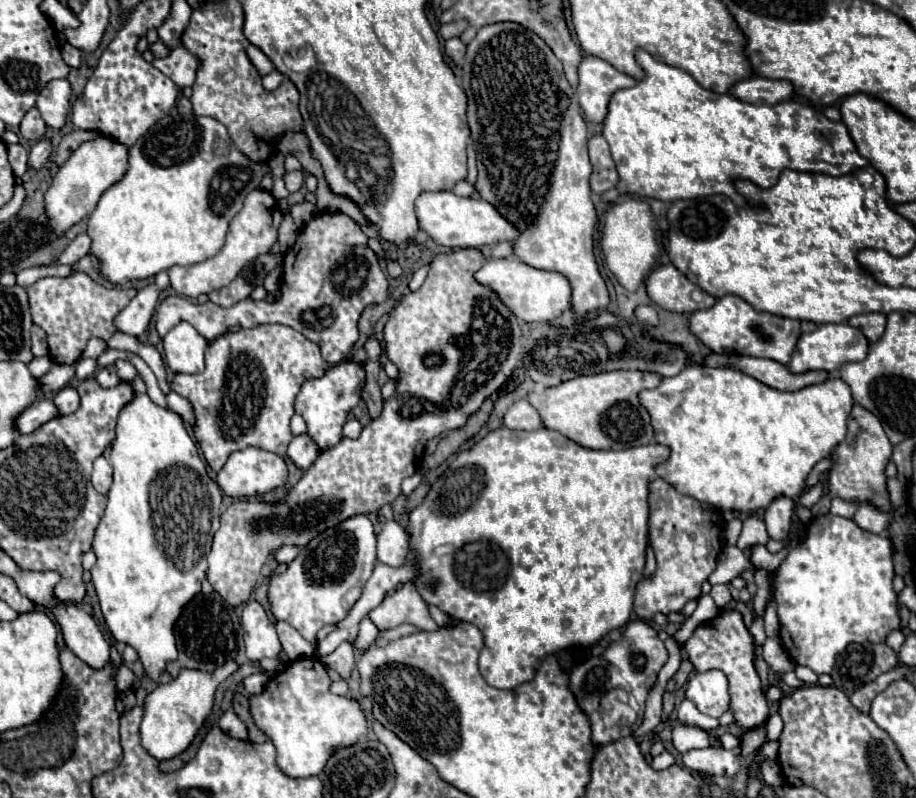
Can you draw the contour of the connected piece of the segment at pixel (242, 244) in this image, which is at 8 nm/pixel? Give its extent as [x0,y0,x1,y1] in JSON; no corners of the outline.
[169,191,281,297]

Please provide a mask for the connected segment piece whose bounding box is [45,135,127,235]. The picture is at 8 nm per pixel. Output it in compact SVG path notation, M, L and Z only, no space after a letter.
M95 137L93 141L83 143L57 171L51 187L45 193L45 211L49 225L55 235L65 235L75 223L85 219L93 207L97 207L97 199L105 187L111 187L125 175L125 155L127 147L109 139L109 137Z

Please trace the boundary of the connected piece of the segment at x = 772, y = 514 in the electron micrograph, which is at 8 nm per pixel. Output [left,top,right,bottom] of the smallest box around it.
[763,497,793,539]

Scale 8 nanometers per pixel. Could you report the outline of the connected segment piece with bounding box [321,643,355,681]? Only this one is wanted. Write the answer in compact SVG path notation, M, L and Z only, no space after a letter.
M343 643L335 653L331 653L329 657L323 657L321 661L323 661L325 667L339 671L341 679L347 681L351 677L353 667L355 667L355 651L353 651L353 645L351 643Z

